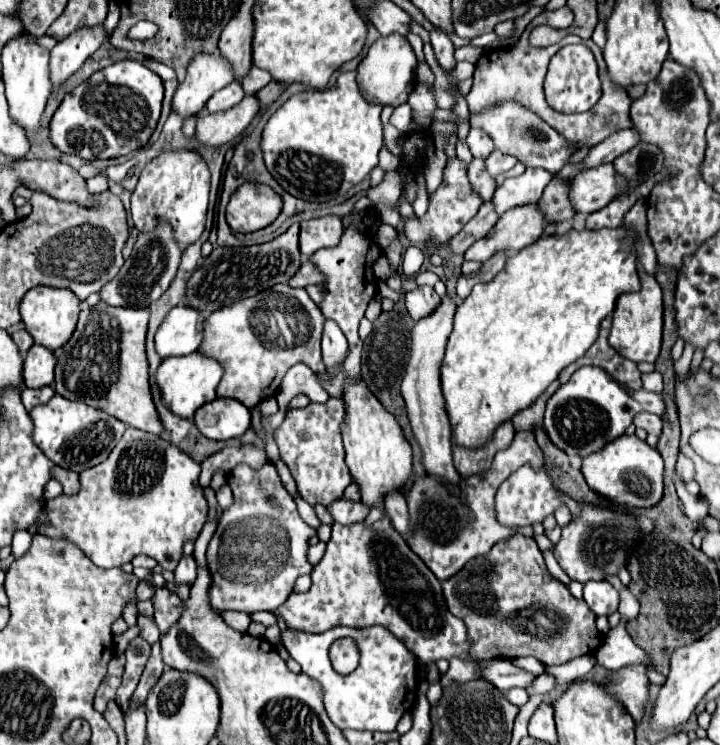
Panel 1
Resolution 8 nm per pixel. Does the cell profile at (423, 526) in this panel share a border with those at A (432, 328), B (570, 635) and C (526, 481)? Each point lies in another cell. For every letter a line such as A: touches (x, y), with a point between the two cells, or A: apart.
A: touches (444, 478)
B: touches (478, 555)
C: touches (500, 486)

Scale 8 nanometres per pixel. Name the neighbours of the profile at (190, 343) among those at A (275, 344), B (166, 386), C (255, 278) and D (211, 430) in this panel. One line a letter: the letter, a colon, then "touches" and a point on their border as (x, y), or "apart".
A: touches (202, 333)
B: touches (180, 355)
C: touches (197, 310)
D: apart

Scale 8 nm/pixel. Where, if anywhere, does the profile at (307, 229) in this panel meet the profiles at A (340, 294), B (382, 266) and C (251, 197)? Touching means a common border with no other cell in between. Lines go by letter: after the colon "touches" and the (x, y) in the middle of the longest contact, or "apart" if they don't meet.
A: touches (328, 247)
B: apart
C: apart

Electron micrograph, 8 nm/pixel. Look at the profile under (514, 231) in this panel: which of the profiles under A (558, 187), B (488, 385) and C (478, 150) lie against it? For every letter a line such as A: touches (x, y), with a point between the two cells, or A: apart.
A: touches (542, 212)
B: touches (526, 246)
C: apart

